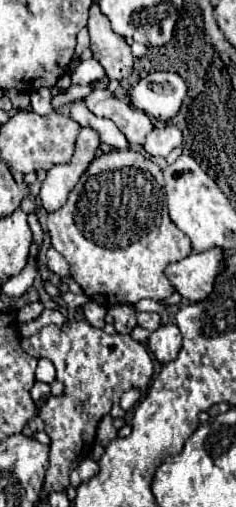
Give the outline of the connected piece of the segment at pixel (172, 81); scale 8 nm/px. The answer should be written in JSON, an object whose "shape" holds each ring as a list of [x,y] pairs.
{"shape":[[[156,71],[140,79],[130,91],[130,101],[134,107],[142,109],[158,121],[170,121],[186,97],[184,79],[176,73]]]}

